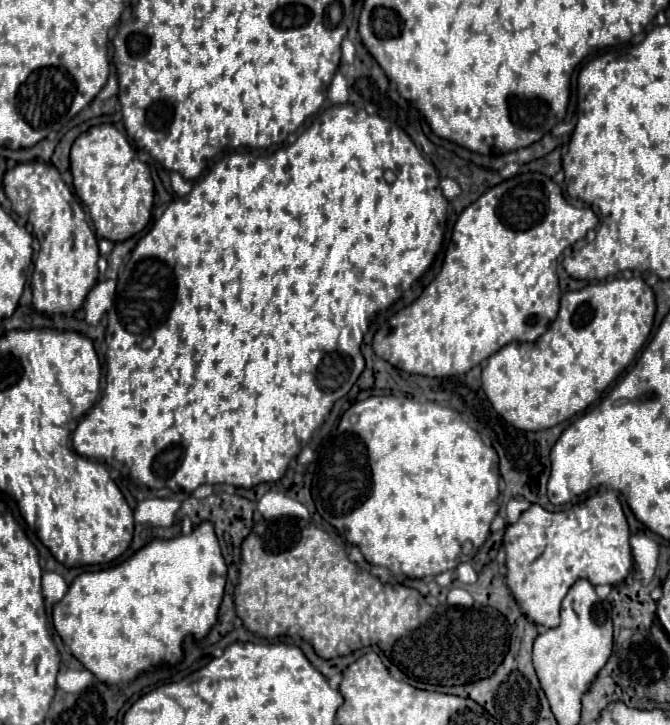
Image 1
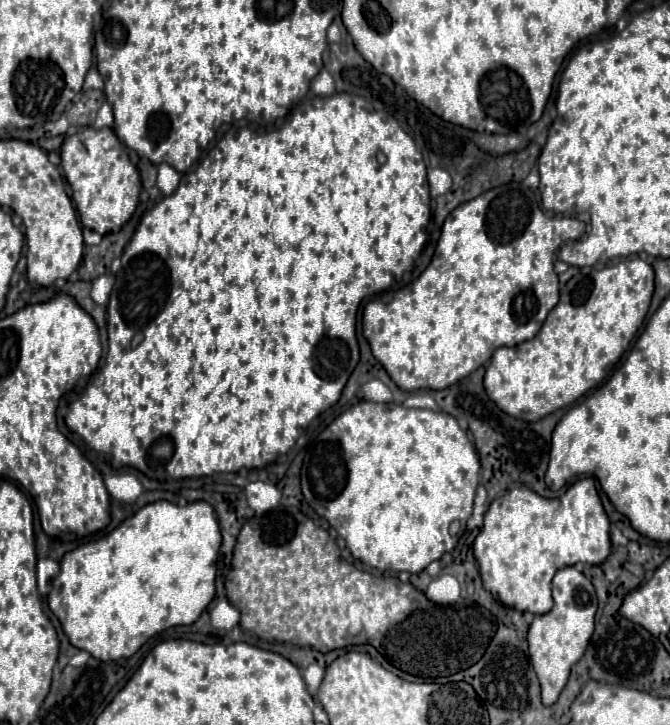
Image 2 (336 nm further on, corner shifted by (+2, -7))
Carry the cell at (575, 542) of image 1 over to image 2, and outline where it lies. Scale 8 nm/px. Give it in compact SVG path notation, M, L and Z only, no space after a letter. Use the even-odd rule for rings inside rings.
M592 477L576 481L560 499L544 499L528 487L510 489L508 495L496 497L484 515L484 527L474 541L474 555L480 567L484 589L488 589L494 599L516 611L530 611L534 615L544 615L552 609L552 577L562 567L572 567L576 563L602 565L610 555L610 521L602 507Z

